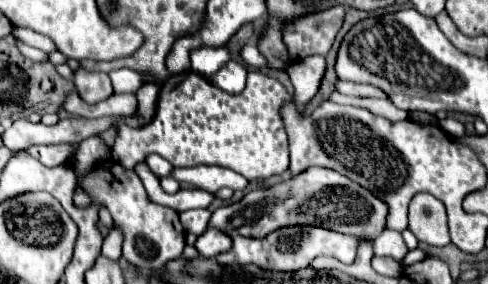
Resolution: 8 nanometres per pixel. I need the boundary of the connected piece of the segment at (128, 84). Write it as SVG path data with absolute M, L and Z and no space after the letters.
M122 68L122 70L114 70L114 72L110 72L110 80L112 80L112 84L114 84L116 94L120 94L120 92L136 92L140 82L142 82L142 84L144 84L144 82L154 82L152 76L138 74L138 72L128 70L128 68Z

